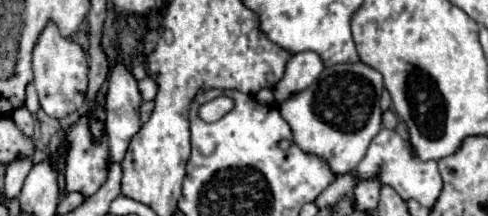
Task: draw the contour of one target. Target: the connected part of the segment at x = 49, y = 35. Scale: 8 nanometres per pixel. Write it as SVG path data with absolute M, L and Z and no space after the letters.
M54 23L42 31L36 47L34 47L34 87L40 99L40 107L46 115L64 119L66 115L78 111L86 103L86 89L88 89L88 61L78 43L72 39L64 39L58 33Z

